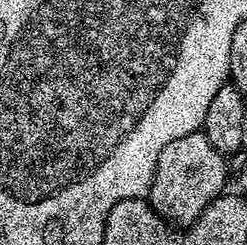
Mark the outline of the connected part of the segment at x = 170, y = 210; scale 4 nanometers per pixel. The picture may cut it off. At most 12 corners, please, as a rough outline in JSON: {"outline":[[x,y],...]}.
{"outline":[[202,131],[166,143],[146,194],[173,226],[225,192],[228,165]]}

